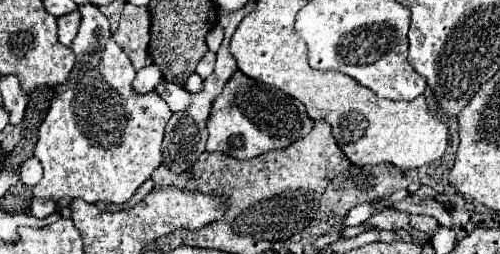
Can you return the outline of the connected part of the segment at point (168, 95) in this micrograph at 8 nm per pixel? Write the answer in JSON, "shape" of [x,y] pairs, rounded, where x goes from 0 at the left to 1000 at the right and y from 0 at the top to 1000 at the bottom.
{"shape":[[[326,319],[318,335],[318,350],[310,350],[310,358],[322,374],[322,390],[330,390],[330,406],[342,421],[346,445],[370,437],[382,406],[382,366],[370,343],[358,343],[358,335],[346,335],[346,327]]]}

